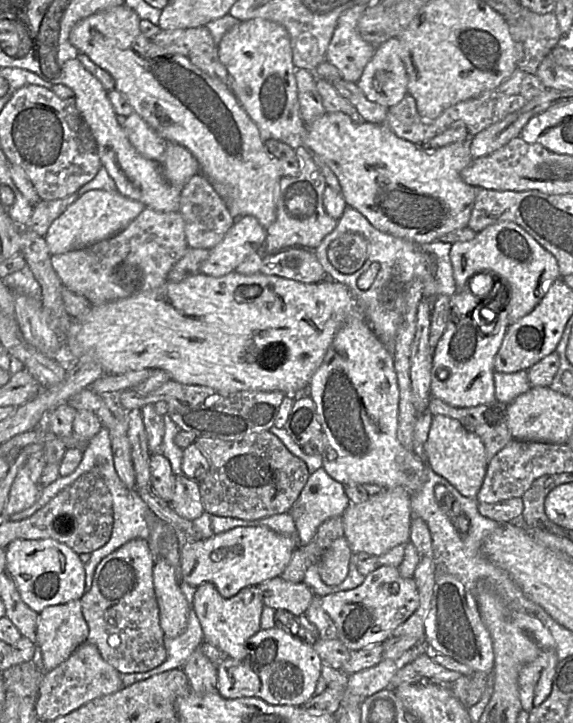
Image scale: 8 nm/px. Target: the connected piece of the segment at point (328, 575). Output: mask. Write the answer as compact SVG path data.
M345 536L327 548L318 563L318 573L326 585L338 586L346 579L352 553Z

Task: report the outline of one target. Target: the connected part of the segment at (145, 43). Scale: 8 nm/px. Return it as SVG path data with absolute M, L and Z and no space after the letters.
M122 4L120 6L94 13L77 22L70 31L69 41L81 54L88 56L96 65L106 70L114 78L115 89L125 96L133 107L134 112L143 118L163 139L165 139L167 142L176 143L188 149L198 160L201 167L201 174L205 175L210 182L221 183L227 188L227 201L225 202L231 215L235 219L245 215L252 215L259 220L262 227L267 229L276 219L275 200L279 190L279 182L283 175L280 171L278 161L269 154L264 144L264 140L260 135L258 126L249 117L227 83L213 78L207 73L203 72L201 69L191 63L190 57L170 53L162 47L154 44L151 39L143 35L139 25L140 17L137 15L137 13L125 4Z

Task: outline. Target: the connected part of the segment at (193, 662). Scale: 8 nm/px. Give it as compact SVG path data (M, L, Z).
M197 648L182 667L189 684L190 691L197 694L217 692L217 668Z

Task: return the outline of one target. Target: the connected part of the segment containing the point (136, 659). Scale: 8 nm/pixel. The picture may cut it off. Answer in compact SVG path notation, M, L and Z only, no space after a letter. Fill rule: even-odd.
M148 540L127 542L101 560L91 587L80 598L89 628L87 642L96 645L103 659L120 674L147 672L167 658L153 585L155 560Z

